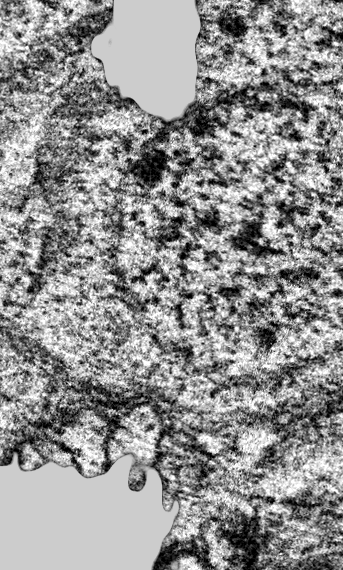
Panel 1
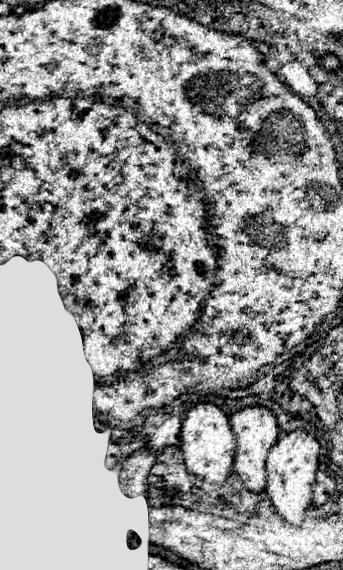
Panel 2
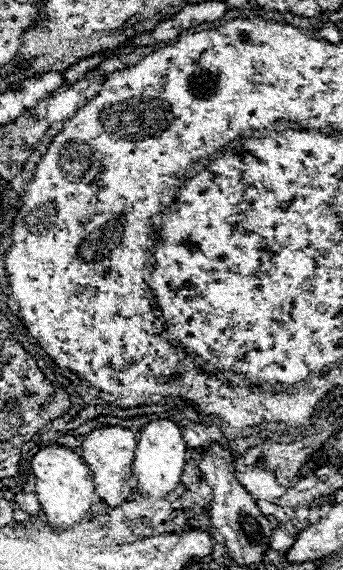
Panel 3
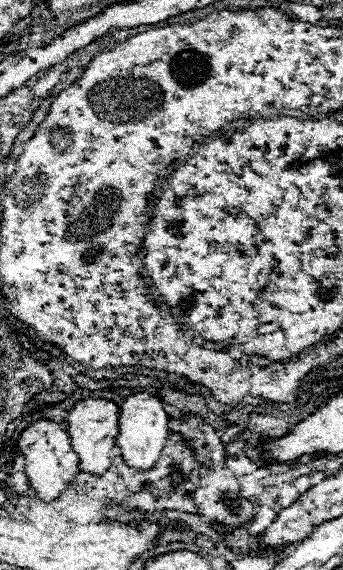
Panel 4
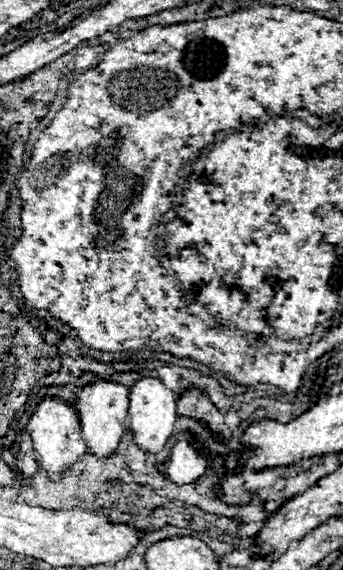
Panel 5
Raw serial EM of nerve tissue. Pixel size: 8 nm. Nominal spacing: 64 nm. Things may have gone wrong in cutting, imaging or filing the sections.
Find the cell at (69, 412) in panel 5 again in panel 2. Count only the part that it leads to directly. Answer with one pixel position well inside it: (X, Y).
(290, 468)

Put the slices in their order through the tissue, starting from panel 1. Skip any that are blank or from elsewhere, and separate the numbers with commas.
1, 2, 3, 4, 5

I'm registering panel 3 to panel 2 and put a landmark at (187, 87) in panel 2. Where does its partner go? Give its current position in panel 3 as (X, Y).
(164, 111)

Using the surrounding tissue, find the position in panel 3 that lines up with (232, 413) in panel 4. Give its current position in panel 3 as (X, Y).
(247, 432)

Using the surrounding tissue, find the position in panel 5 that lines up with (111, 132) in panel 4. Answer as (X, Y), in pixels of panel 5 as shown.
(124, 121)

